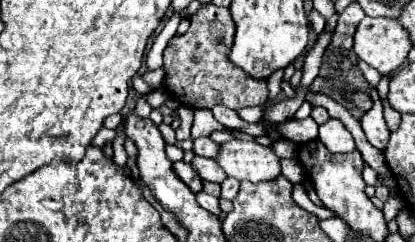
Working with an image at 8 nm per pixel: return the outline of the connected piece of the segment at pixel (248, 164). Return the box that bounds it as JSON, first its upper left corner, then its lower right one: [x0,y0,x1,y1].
[216,139,280,181]

